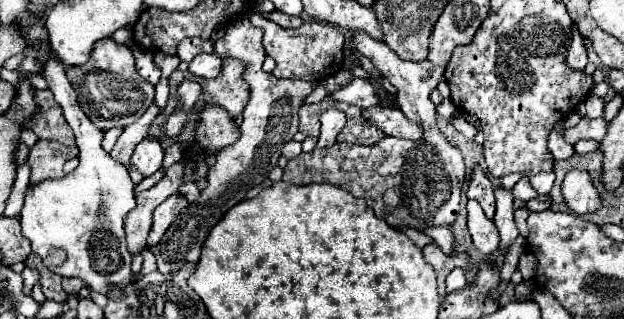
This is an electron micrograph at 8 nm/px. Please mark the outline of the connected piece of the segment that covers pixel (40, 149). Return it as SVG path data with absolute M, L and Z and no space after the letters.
M39 141L31 153L27 163L31 165L31 183L39 183L45 179L61 179L65 161L77 157L77 147L67 147L57 141Z

